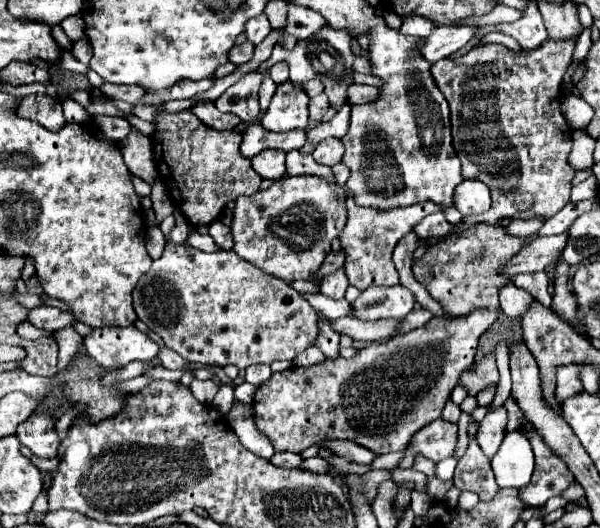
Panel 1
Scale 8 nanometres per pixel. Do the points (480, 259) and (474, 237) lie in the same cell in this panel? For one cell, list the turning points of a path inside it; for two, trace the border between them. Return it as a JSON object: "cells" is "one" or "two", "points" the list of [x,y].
{"cells":"one","points":[[477,248]]}

